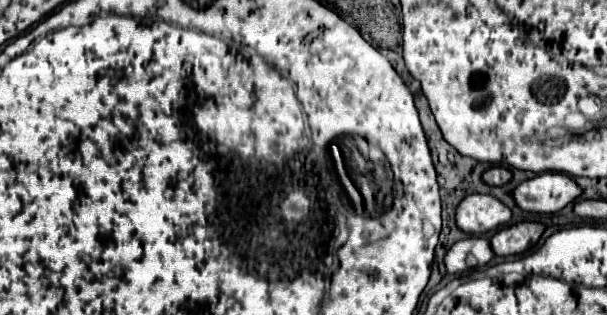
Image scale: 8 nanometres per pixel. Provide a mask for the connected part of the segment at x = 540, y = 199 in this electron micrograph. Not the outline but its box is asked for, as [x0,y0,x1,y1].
[514,172,580,212]

